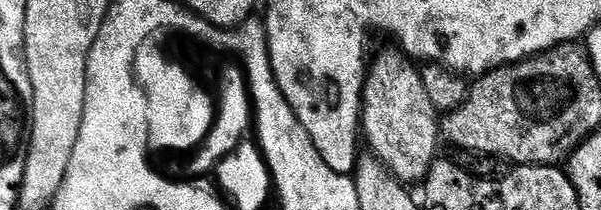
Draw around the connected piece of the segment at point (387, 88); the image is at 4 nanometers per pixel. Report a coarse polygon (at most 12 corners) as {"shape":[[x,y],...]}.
{"shape":[[398,49],[372,57],[361,134],[403,184],[441,142],[422,73]]}

